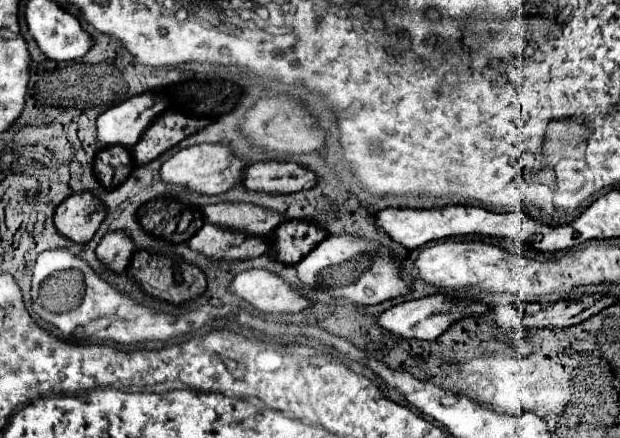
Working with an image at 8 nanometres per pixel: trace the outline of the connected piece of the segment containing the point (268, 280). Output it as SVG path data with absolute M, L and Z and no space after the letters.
M249 269L239 273L229 287L241 299L263 313L299 313L309 307L309 299L293 291L293 287L273 271Z

